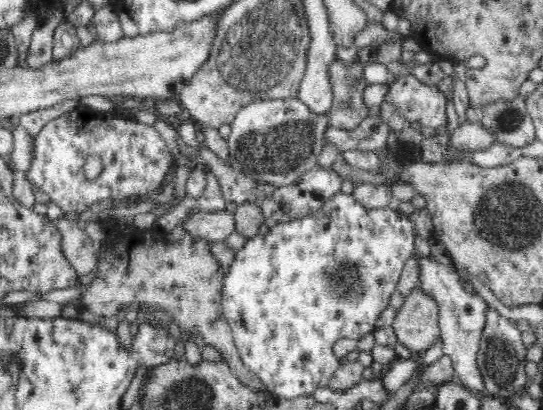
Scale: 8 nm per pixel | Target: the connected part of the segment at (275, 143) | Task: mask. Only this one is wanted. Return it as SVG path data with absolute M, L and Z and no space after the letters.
M263 98L239 108L227 139L230 166L258 181L280 187L296 182L306 170L318 171L317 158L330 126L330 111L316 114L296 98Z

